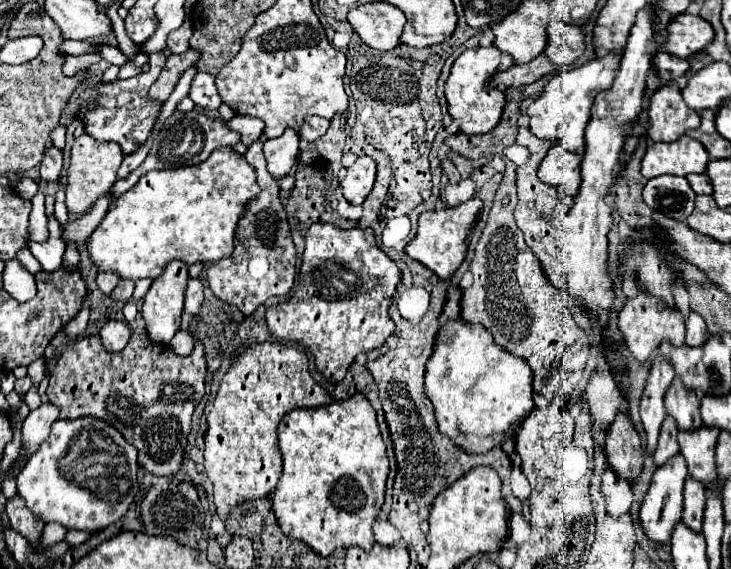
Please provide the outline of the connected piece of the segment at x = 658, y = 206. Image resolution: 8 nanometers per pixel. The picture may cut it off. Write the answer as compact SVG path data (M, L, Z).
M657 176L647 180L643 188L643 200L657 212L685 220L693 212L695 192L683 176Z

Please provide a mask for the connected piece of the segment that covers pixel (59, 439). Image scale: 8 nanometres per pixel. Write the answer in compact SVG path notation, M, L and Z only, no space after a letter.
M79 418L79 420L55 420L51 426L51 434L49 438L39 446L39 450L29 458L29 462L25 464L25 468L21 470L21 474L17 476L17 492L19 496L27 502L27 508L31 508L31 512L41 518L43 522L59 522L65 528L75 528L75 530L89 530L89 532L99 532L111 524L115 524L129 508L129 504L133 502L133 496L137 494L137 482L131 480L129 482L129 490L123 494L111 494L111 492L93 492L93 488L89 488L89 484L81 482L65 482L65 476L59 474L59 462L61 458L65 458L71 442L79 436L79 432L83 428L97 428L101 432L105 432L107 436L111 436L111 440L123 450L123 454L127 456L127 464L131 468L131 472L137 470L137 450L135 446L131 446L121 434L119 430L115 430L113 426L109 426L107 422L99 420L99 418Z

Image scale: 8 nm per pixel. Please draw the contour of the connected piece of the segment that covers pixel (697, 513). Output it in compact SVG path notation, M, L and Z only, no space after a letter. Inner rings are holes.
M687 476L687 482L685 482L685 506L683 506L681 522L687 524L693 532L701 532L703 510L705 510L705 486L699 480Z

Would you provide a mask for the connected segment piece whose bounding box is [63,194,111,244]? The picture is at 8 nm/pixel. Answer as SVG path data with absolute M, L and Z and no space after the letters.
M109 194L101 196L101 198L95 202L95 206L93 206L91 212L87 212L83 218L73 220L73 222L67 224L67 230L65 230L65 234L63 234L63 240L65 240L67 244L69 244L69 242L75 244L75 242L87 240L87 238L91 236L91 232L99 226L99 222L105 218L109 204L111 204Z

